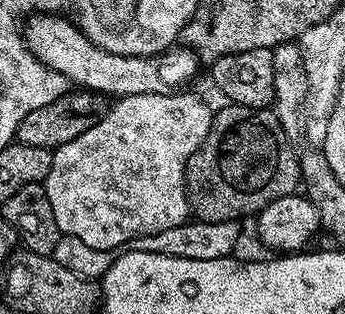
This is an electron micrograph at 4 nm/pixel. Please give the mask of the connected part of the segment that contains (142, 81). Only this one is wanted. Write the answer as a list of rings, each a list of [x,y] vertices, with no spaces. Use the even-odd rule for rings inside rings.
[[[62,16],[31,17],[24,26],[26,46],[43,64],[87,90],[115,99],[141,94],[173,94],[185,91],[189,87],[186,85],[197,76],[200,69],[197,56],[187,46],[175,44],[161,54],[151,54],[148,58],[116,56],[116,52],[104,52],[89,42],[73,21],[58,17]]]

